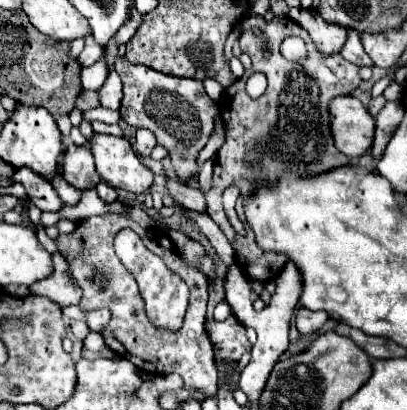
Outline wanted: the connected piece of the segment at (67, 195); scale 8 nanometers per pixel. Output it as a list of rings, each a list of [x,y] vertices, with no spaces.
[[[54,175],[52,179],[50,179],[50,183],[52,183],[52,187],[54,187],[54,191],[58,193],[58,197],[66,203],[66,205],[76,205],[78,201],[80,201],[80,191],[76,191],[74,187],[70,187],[70,185],[66,185],[66,181],[62,179],[62,175]]]

